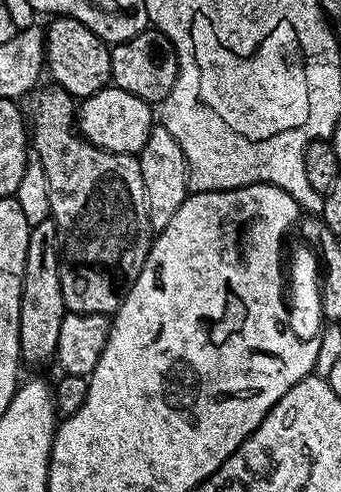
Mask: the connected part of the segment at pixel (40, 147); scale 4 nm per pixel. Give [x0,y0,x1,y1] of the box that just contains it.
[32,84,152,315]

